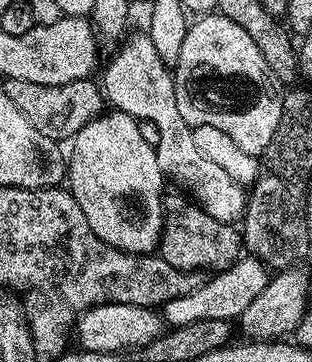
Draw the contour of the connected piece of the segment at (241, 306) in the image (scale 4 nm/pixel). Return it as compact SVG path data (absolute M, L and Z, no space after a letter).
M243 255L232 266L215 272L206 279L192 294L183 294L181 298L172 298L172 302L161 305L160 312L170 328L188 326L188 322L204 322L205 320L237 321L248 310L248 305L264 290L270 281L271 273L265 264L253 255Z

